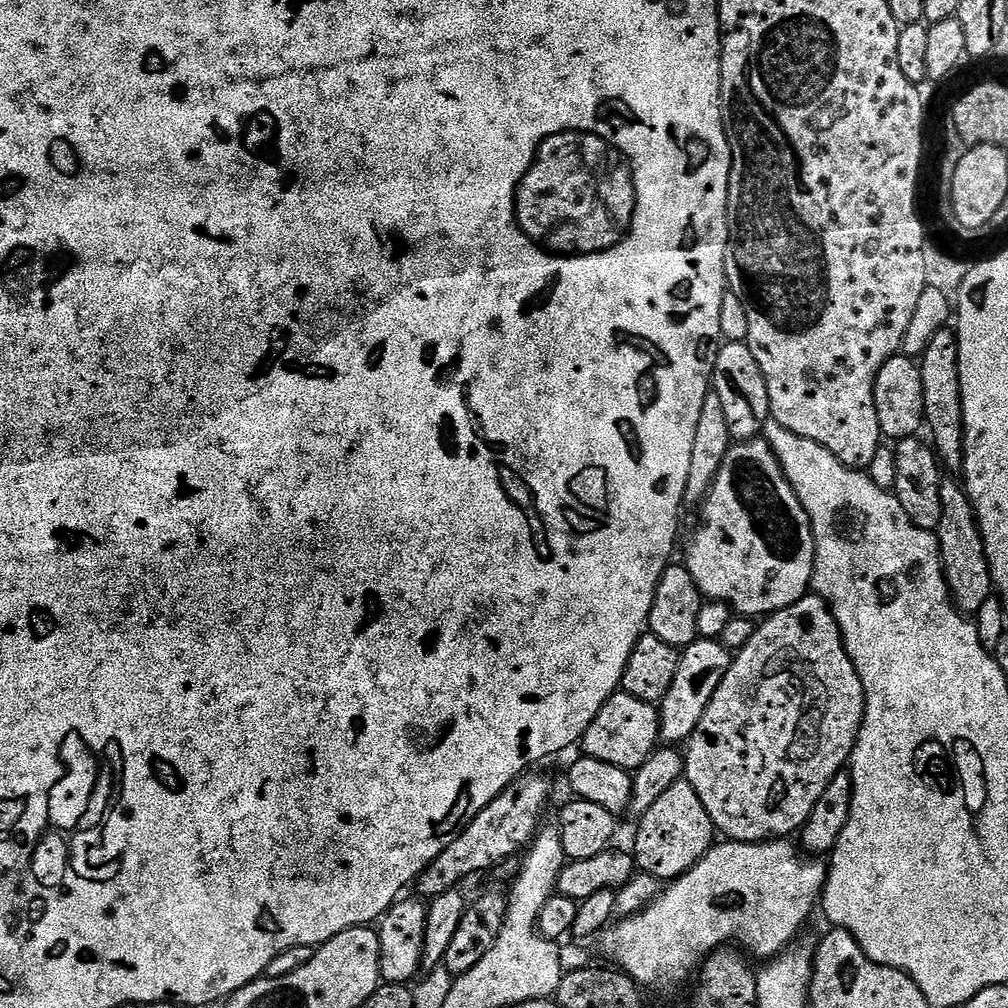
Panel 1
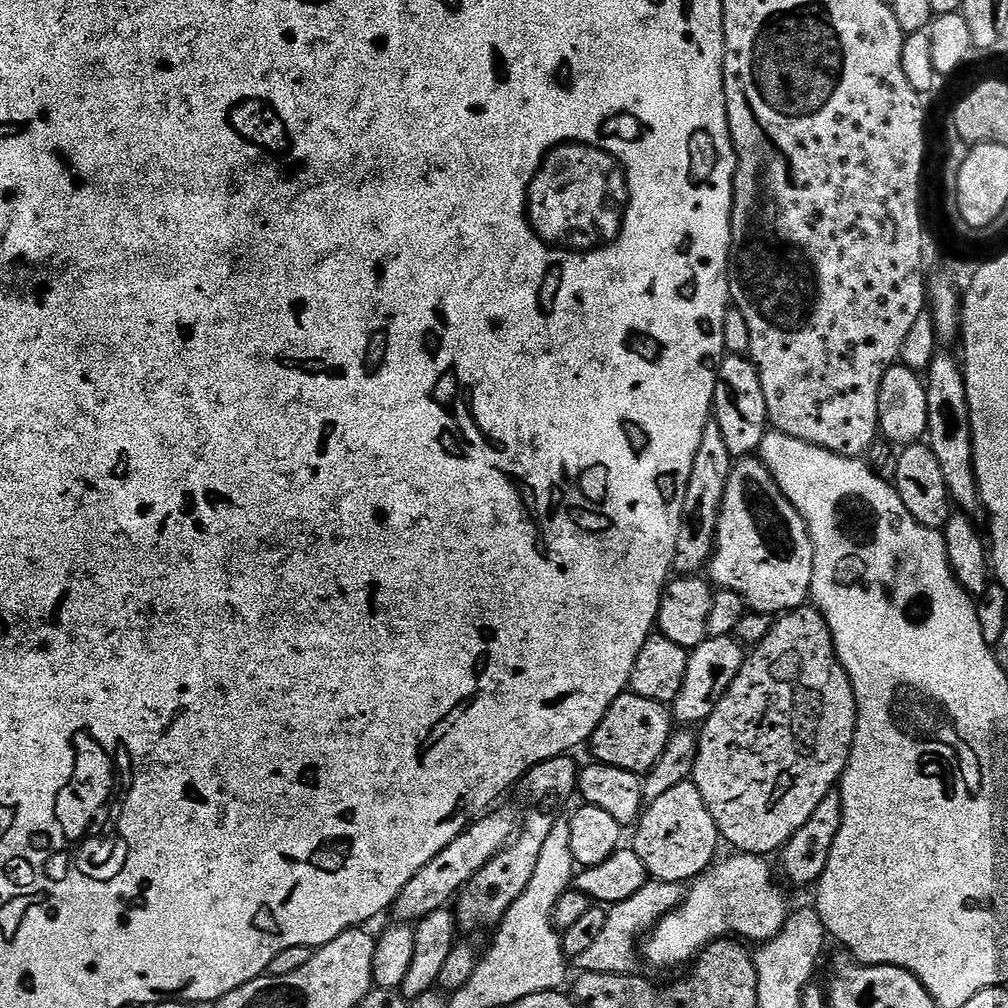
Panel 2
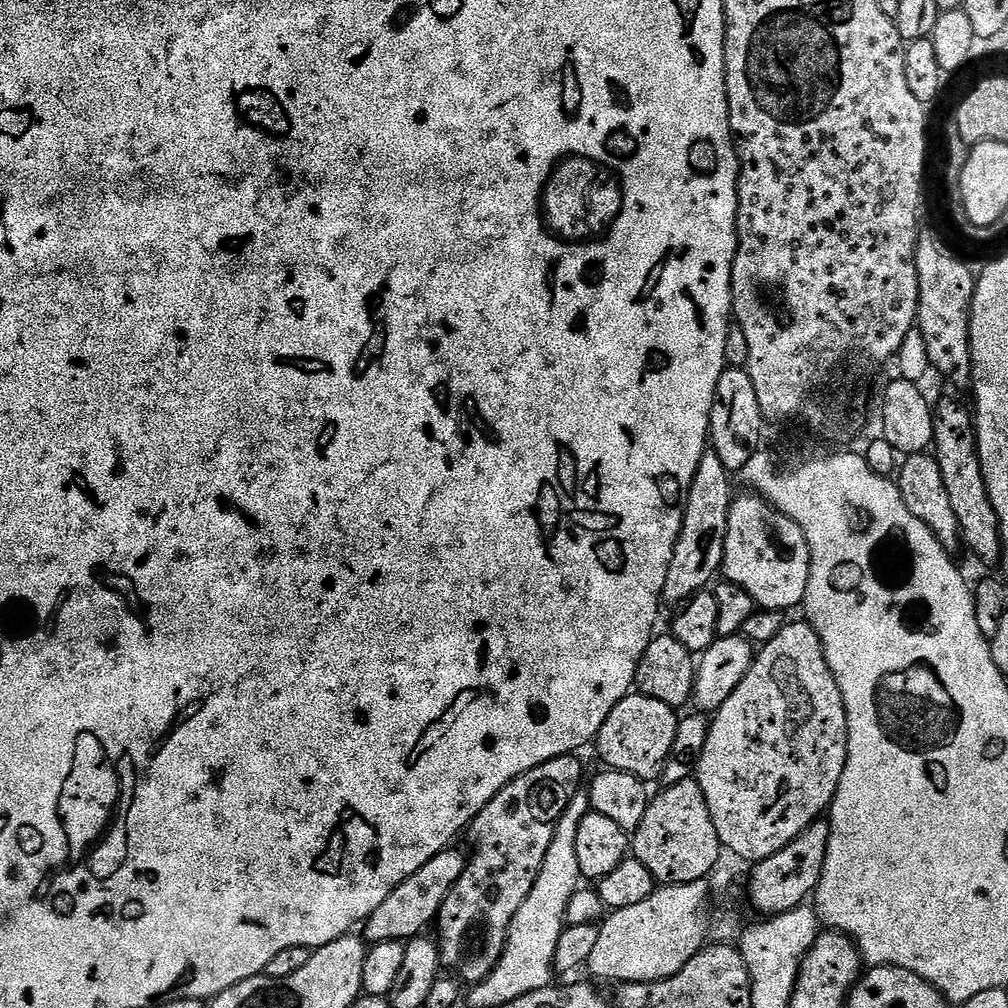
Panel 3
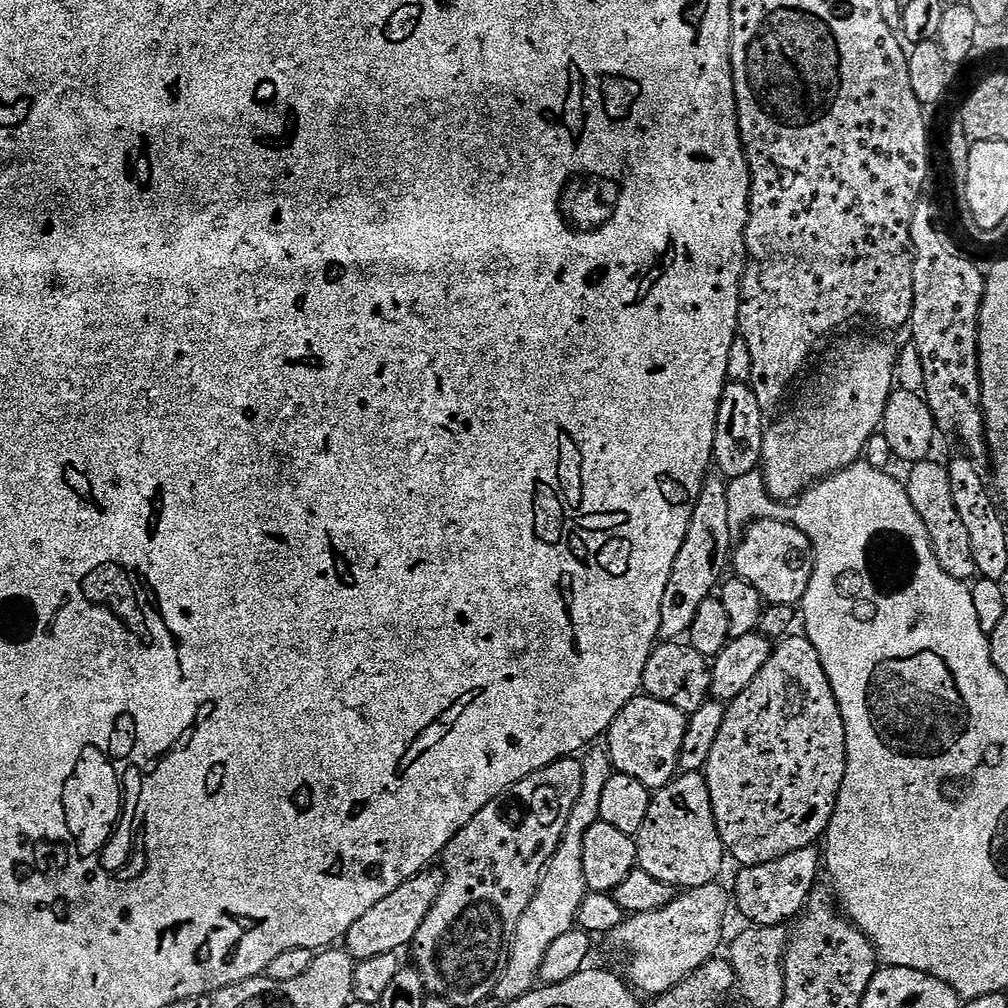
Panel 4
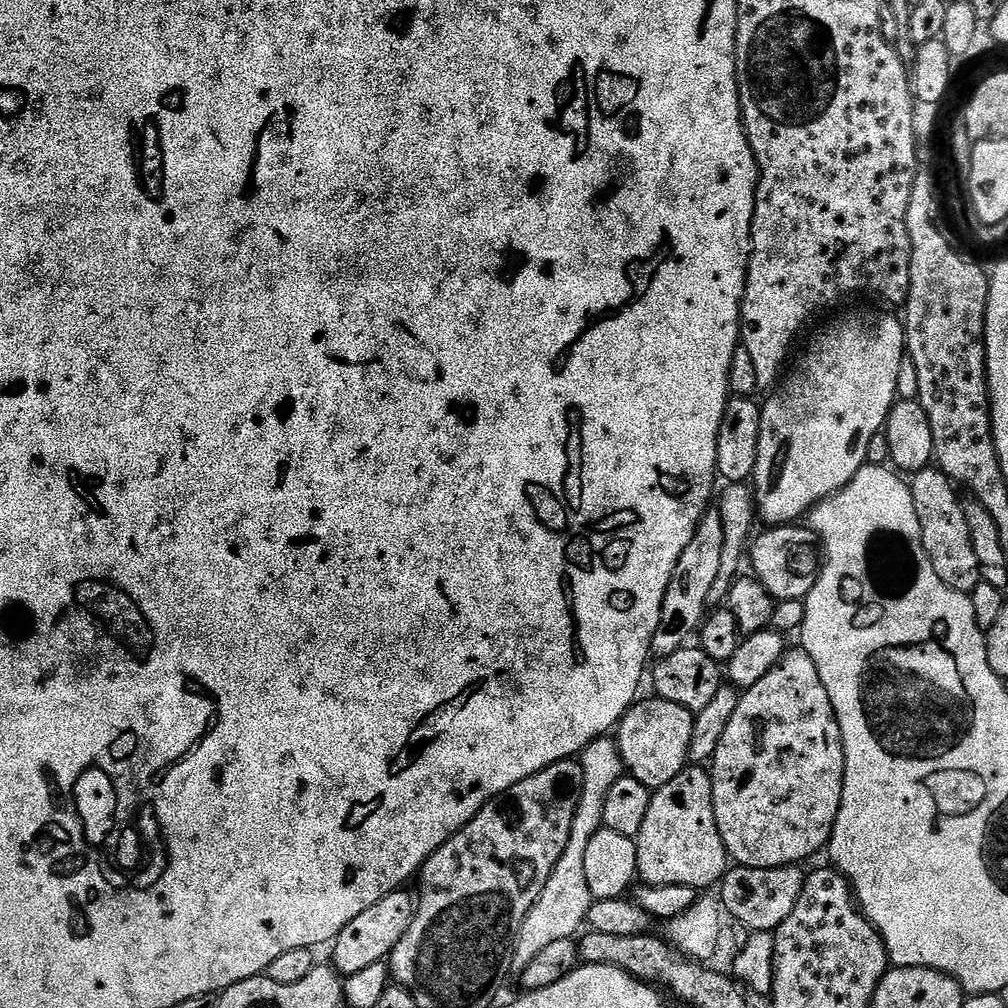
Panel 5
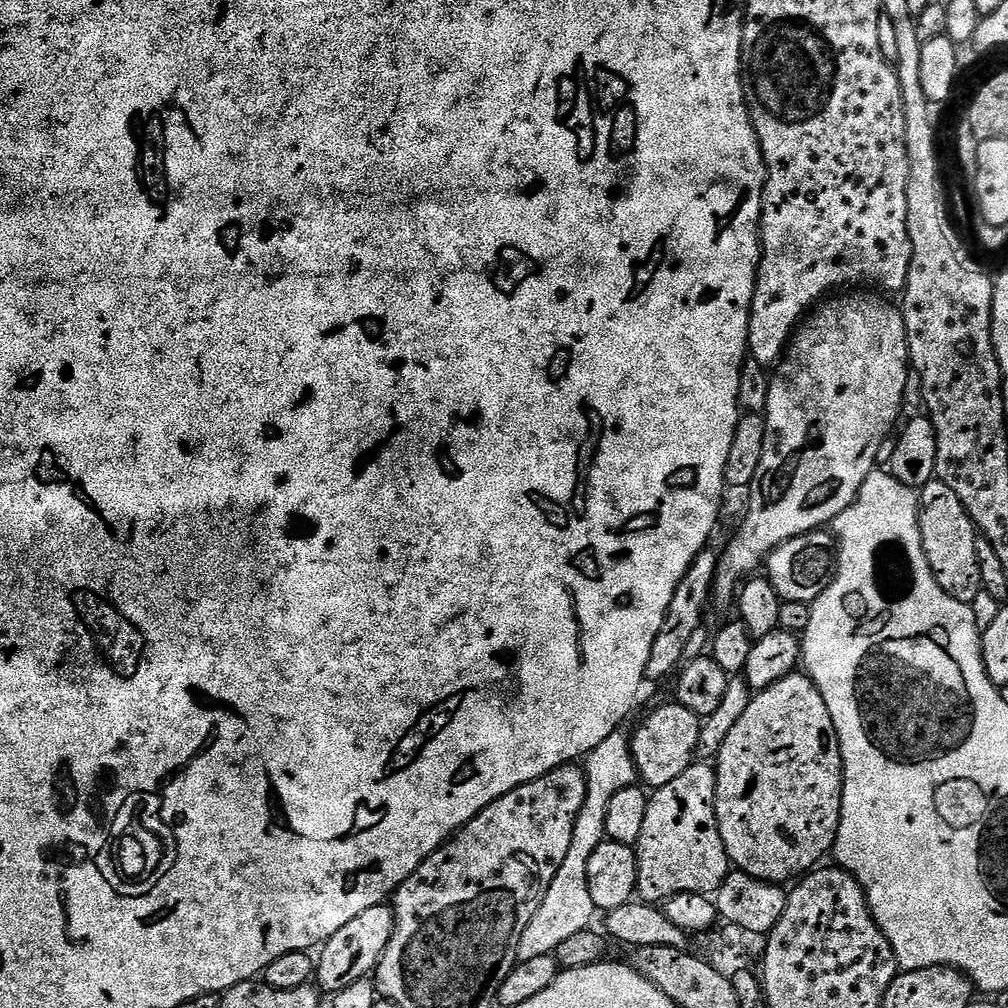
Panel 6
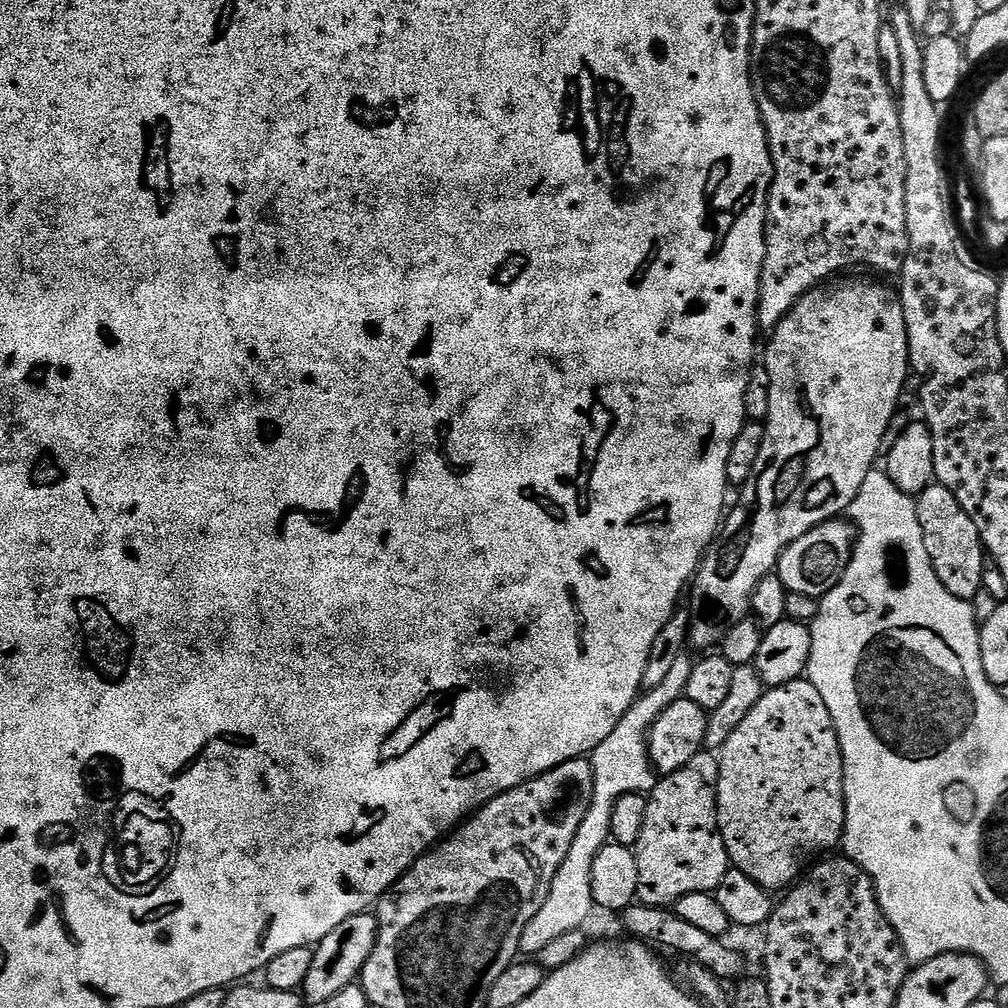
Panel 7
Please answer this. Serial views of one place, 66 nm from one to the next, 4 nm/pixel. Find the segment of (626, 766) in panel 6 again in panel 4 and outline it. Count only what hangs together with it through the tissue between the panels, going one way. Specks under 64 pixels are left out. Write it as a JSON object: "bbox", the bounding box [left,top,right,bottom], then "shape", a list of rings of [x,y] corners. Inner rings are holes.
{"bbox":[495,746,614,1002],"shape":[[[592,746],[582,756],[582,794],[578,794],[578,802],[574,802],[574,810],[570,810],[570,818],[566,822],[566,830],[562,834],[562,842],[558,850],[548,860],[548,867],[540,879],[538,890],[526,906],[526,914],[518,918],[518,926],[512,935],[512,948],[508,951],[508,965],[500,975],[496,987],[495,999],[501,1002],[517,1000],[537,987],[542,958],[546,958],[546,950],[562,934],[566,934],[576,924],[578,906],[582,906],[582,898],[588,895],[586,874],[582,874],[582,842],[586,830],[594,826],[600,818],[599,804],[602,802],[602,790],[606,782],[614,774],[612,760],[608,749],[604,746]]]}

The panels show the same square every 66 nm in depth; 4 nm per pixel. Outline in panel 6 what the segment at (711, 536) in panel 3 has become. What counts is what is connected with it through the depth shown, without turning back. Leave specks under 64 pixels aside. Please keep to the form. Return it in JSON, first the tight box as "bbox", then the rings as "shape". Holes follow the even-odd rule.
{"bbox":[646,550,718,681],"shape":[[[703,550],[697,553],[684,577],[678,582],[678,588],[674,590],[674,598],[670,598],[670,610],[666,610],[666,618],[662,618],[662,630],[658,630],[658,638],[654,638],[654,646],[650,649],[650,662],[646,662],[649,681],[664,680],[668,675],[671,677],[685,659],[686,642],[690,642],[690,638],[694,638],[694,634],[701,631],[700,619],[704,616],[704,599],[707,596],[709,599],[710,585],[714,580],[718,559],[717,553],[710,551]]]}

